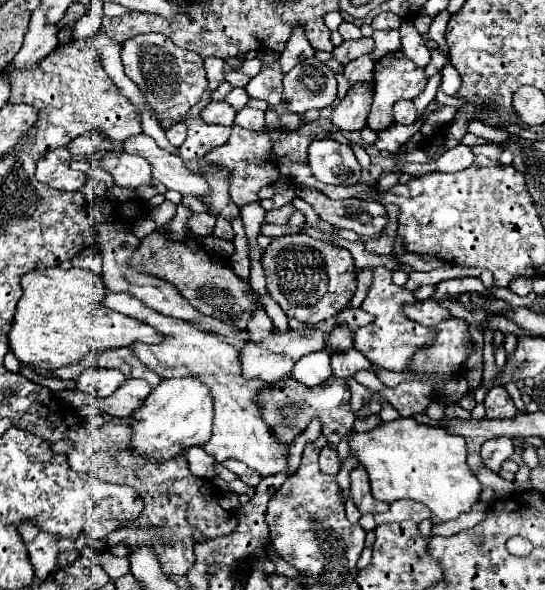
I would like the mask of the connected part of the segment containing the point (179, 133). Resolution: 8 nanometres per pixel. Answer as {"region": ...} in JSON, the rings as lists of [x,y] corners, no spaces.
{"region":[[[174,123],[168,131],[166,131],[166,137],[168,141],[174,145],[174,147],[180,147],[186,139],[186,125],[184,123]]]}

